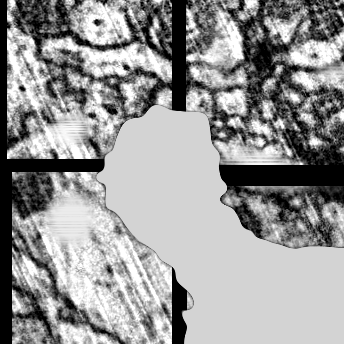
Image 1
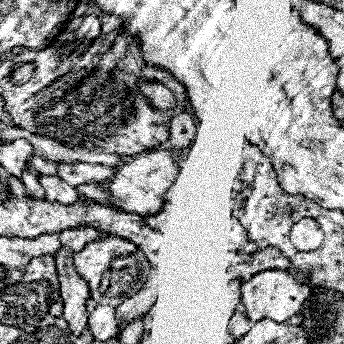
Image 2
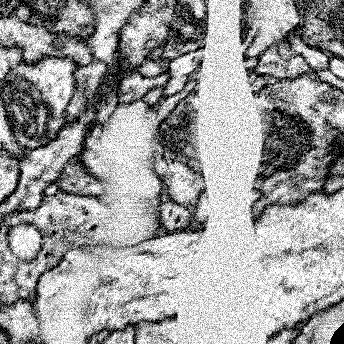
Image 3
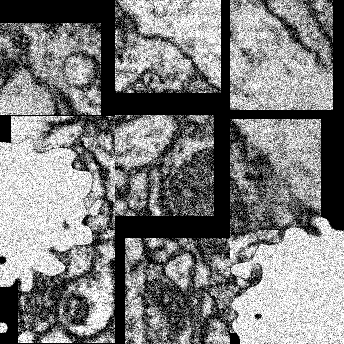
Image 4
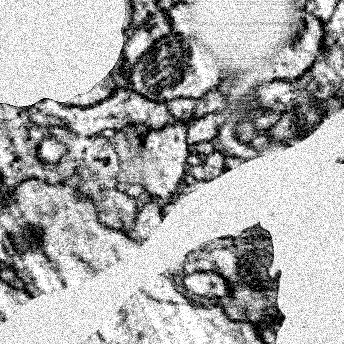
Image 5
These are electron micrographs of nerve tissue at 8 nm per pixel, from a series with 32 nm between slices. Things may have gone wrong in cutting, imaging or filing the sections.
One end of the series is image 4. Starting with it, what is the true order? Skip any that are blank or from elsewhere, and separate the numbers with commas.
4, 2, 3, 5, 1

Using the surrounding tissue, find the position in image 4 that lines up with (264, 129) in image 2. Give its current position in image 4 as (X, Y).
(205, 47)

